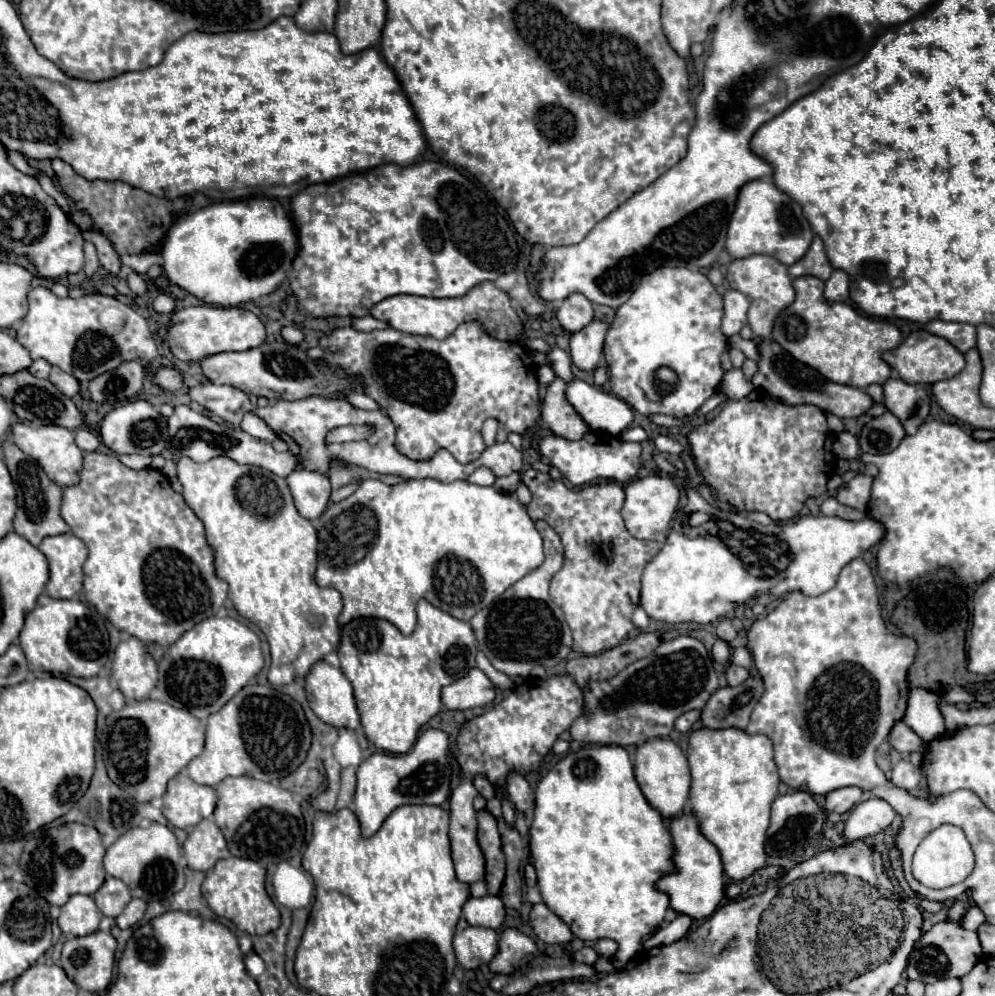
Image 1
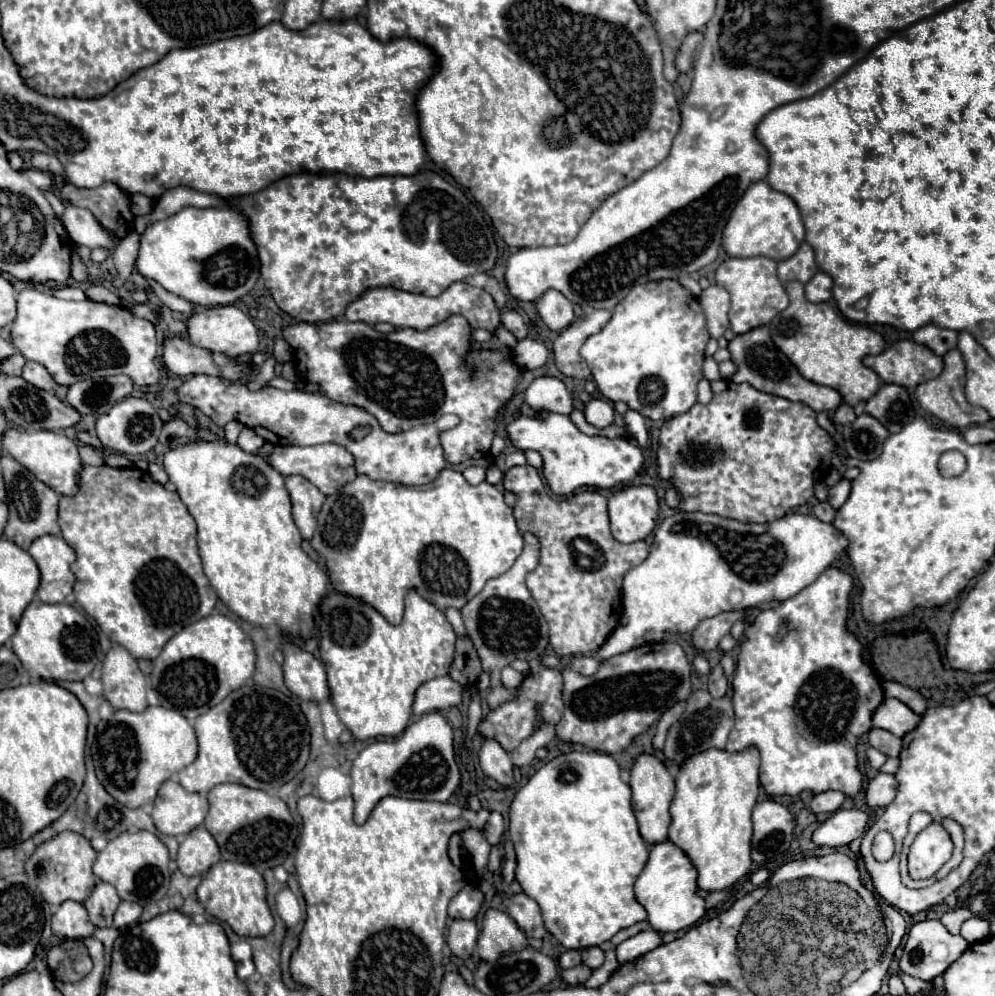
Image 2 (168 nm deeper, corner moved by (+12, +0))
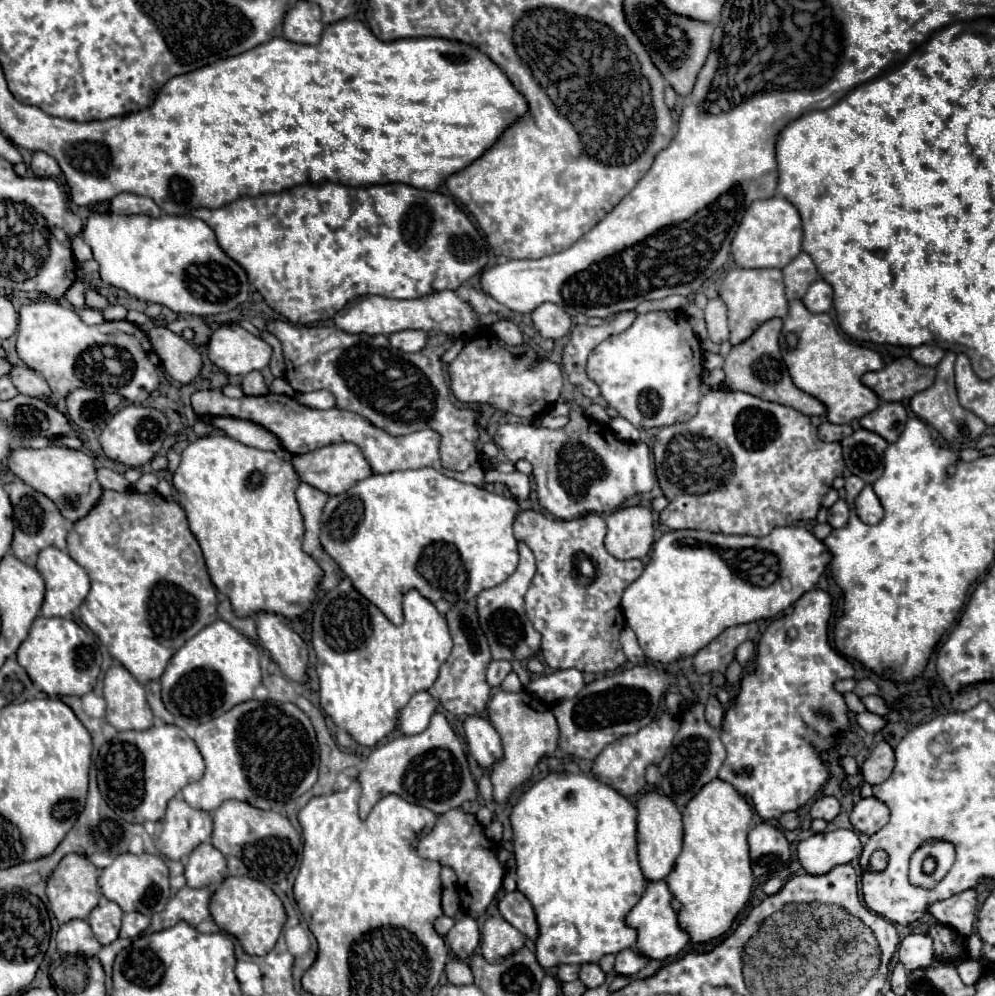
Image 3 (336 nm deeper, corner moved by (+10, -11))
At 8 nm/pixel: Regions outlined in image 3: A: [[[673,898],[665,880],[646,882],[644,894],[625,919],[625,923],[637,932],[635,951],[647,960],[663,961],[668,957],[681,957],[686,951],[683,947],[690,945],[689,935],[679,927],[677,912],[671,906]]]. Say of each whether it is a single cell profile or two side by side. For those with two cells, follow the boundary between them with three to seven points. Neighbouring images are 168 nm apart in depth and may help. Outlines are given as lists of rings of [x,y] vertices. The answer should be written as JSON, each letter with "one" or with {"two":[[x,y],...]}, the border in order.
{"A":"one"}

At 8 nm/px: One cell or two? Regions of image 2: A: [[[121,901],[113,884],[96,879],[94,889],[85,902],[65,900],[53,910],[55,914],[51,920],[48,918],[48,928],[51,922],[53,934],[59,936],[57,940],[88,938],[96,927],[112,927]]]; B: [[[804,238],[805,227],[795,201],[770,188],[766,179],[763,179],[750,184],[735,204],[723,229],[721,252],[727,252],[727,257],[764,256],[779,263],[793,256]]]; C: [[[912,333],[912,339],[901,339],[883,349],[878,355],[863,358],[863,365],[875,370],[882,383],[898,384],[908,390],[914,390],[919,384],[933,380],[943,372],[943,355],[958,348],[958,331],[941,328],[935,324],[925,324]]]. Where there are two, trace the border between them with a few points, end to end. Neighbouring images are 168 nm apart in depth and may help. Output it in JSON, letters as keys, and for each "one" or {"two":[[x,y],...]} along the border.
{"A":{"two":[[82,903],[89,921],[95,927]]},"B":"one","C":{"two":[[911,339],[923,343],[942,357]]}}

